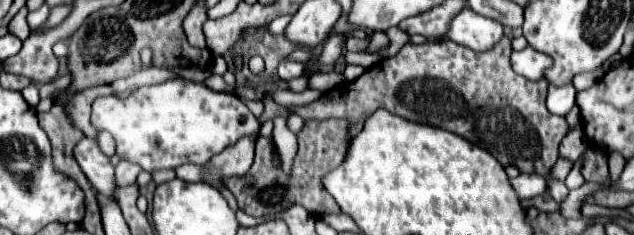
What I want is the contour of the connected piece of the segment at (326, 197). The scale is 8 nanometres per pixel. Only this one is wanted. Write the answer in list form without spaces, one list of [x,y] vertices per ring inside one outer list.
[[[328,119],[328,121],[306,123],[306,127],[298,133],[298,155],[294,159],[294,175],[288,177],[280,167],[272,165],[270,143],[266,137],[260,137],[256,141],[256,157],[254,157],[254,163],[248,175],[242,179],[228,179],[226,187],[236,197],[238,207],[252,217],[276,215],[290,201],[304,205],[312,215],[340,213],[338,203],[334,203],[334,197],[322,185],[322,177],[344,161],[346,145],[348,145],[348,123],[346,121]]]

